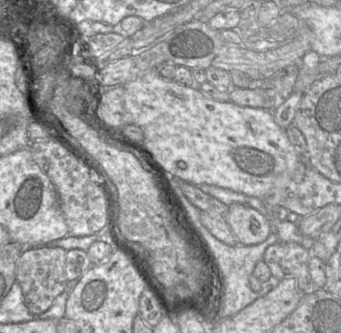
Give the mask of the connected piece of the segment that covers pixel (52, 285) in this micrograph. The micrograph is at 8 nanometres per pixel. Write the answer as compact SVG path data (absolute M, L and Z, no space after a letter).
M29 247L23 249L17 260L16 281L22 288L29 312L35 317L46 312L55 298L65 290L66 253L67 251L60 247Z

